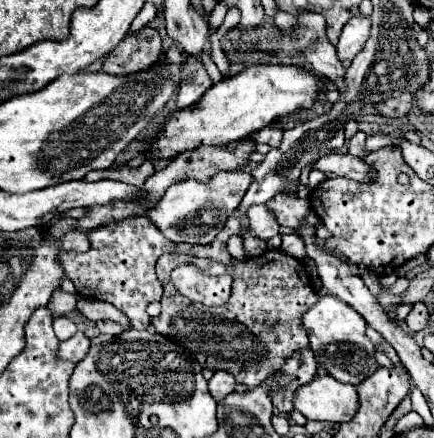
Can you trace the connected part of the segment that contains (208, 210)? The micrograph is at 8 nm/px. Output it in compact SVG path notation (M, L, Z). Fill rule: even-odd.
M243 170L217 174L217 178L209 182L177 182L163 194L157 206L147 212L147 218L161 230L161 234L165 234L167 240L175 244L211 244L225 226L227 218L233 214L233 210L241 204L241 198L245 196L245 190L251 182L253 176Z

